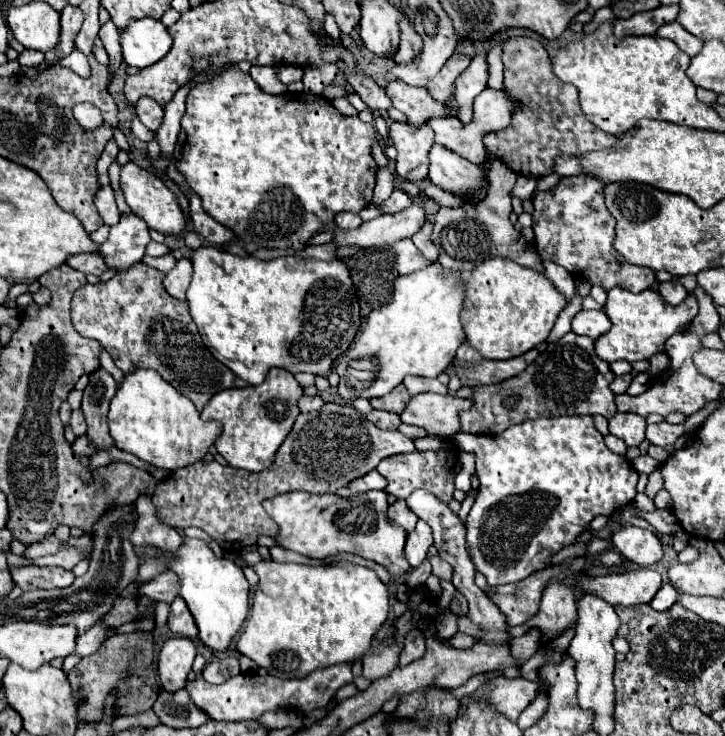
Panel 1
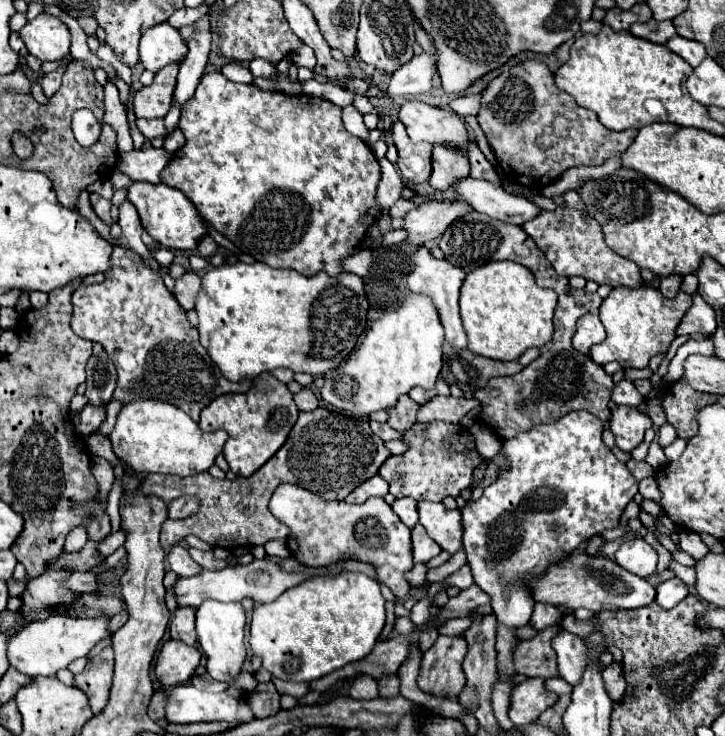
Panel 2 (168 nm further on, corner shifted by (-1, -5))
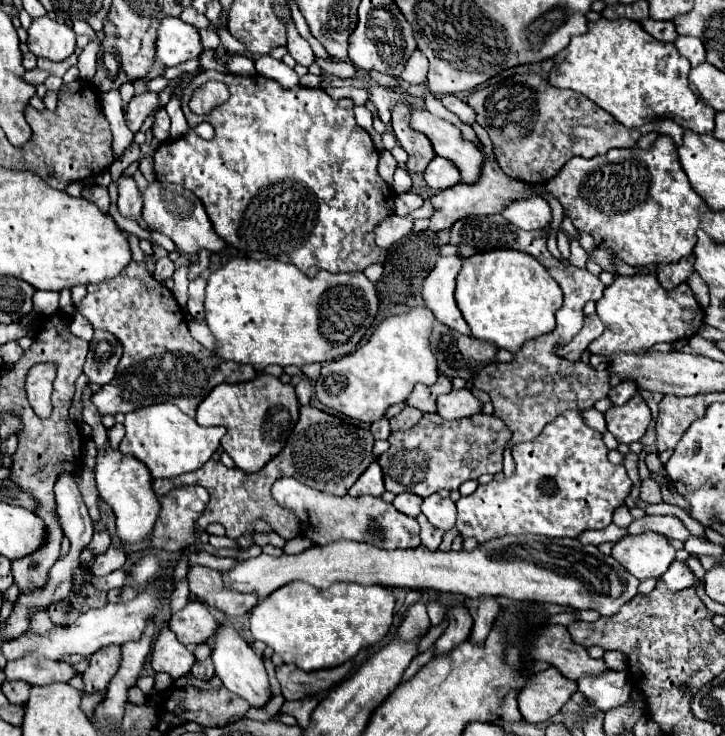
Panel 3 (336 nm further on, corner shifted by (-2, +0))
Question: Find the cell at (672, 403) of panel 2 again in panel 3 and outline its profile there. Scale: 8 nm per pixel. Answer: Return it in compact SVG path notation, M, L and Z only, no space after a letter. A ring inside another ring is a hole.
M666 394L658 404L660 412L656 418L656 444L658 450L674 448L684 436L686 428L706 412L706 394L698 396L674 396Z

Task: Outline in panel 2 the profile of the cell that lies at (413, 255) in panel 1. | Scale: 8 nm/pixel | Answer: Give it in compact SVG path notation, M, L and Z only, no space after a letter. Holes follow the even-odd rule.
M421 247L415 255L413 255L413 273L407 277L409 281L409 289L413 293L421 293L421 295L427 295L433 305L437 307L437 313L439 313L439 319L441 319L441 325L445 329L445 339L457 347L457 349L465 349L467 347L467 337L465 337L465 329L461 325L461 317L459 317L459 289L463 285L463 279L465 279L465 271L461 267L455 267L447 261L439 261L435 259L425 247Z

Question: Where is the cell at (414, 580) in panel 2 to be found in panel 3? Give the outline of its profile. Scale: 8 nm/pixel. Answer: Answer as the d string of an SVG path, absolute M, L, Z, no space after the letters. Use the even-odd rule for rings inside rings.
M506 536L496 538L494 542L478 544L476 550L466 552L430 552L424 546L418 546L414 550L380 550L370 544L354 542L354 540L338 540L330 542L326 546L312 546L296 556L282 554L278 558L260 554L258 558L248 558L236 562L236 566L222 574L224 588L244 592L244 594L256 594L260 600L270 596L274 590L284 586L286 582L302 580L318 588L330 588L336 582L354 582L354 584L382 584L382 586L400 586L400 588L412 588L412 590L438 590L438 592L454 592L462 594L466 598L482 598L482 596L506 596L512 600L528 600L528 602L550 602L550 604L562 604L572 608L584 608L584 610L596 610L602 616L616 614L620 606L630 602L638 594L640 580L634 578L626 568L622 568L612 556L602 554L596 546L584 546L580 540L574 538L542 538L542 536Z

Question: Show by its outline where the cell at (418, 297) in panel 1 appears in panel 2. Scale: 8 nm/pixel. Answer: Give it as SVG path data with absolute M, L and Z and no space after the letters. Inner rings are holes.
M409 295L399 309L385 313L365 333L361 345L335 369L337 375L325 375L321 399L349 417L367 417L373 411L389 409L399 395L413 387L433 389L441 371L443 327L435 305L425 295Z

